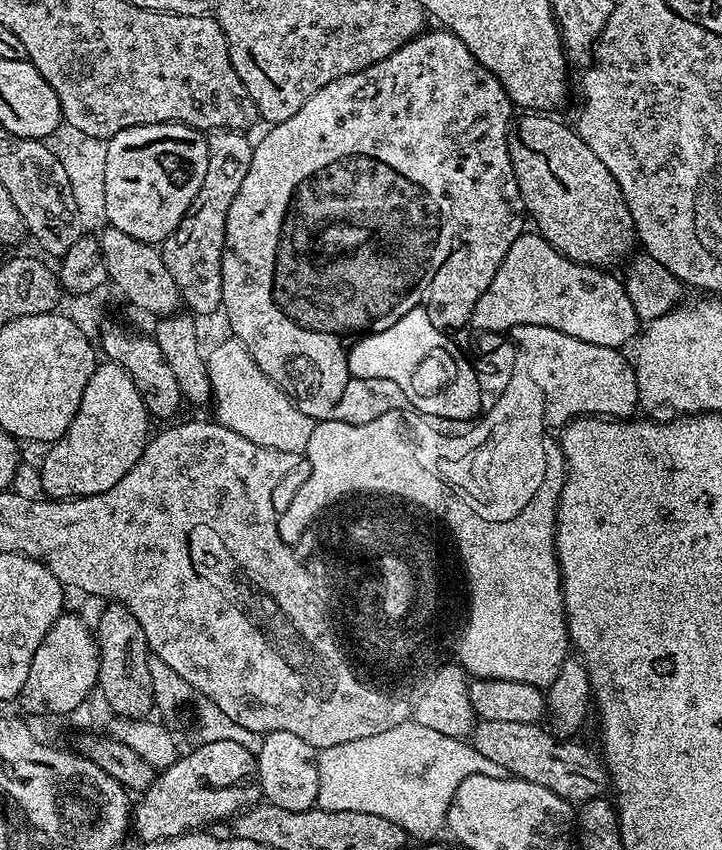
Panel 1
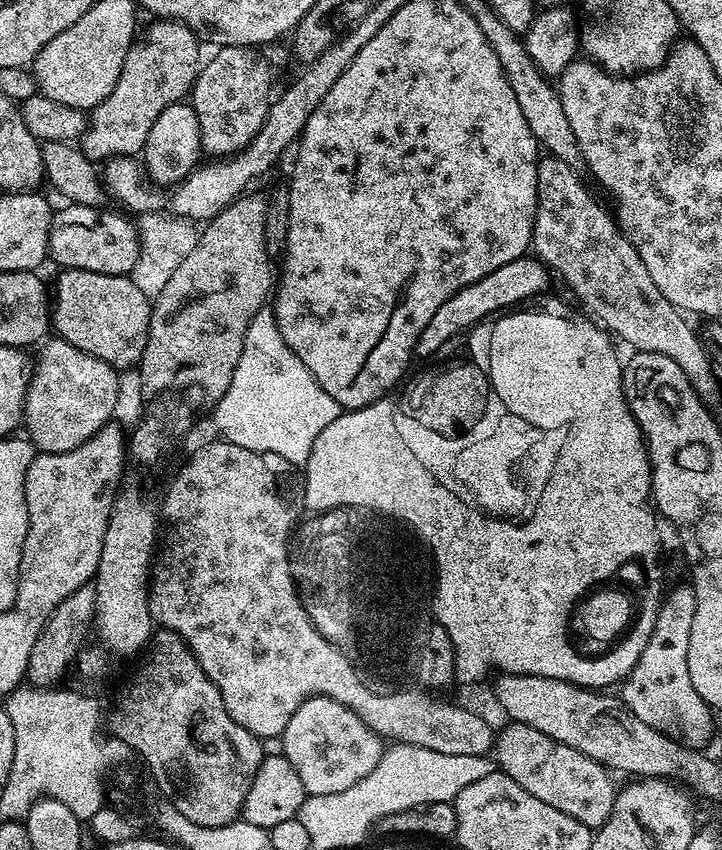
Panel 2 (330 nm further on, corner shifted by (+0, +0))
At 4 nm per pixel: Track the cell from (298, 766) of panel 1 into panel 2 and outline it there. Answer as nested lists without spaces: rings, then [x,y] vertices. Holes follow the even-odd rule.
[[[311,696],[304,700],[302,706],[290,714],[290,722],[286,722],[286,730],[280,737],[284,757],[290,766],[294,766],[309,796],[338,794],[338,790],[346,790],[354,786],[354,782],[362,782],[362,778],[378,766],[386,747],[380,735],[373,728],[368,728],[354,710],[330,696]]]

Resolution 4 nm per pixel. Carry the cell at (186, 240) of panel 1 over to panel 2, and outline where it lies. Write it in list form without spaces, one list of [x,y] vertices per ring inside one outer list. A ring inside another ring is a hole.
[[[225,44],[215,49],[216,57],[197,71],[190,103],[200,127],[200,147],[209,157],[223,158],[240,152],[262,130],[268,106],[274,99],[272,72],[263,51]]]

